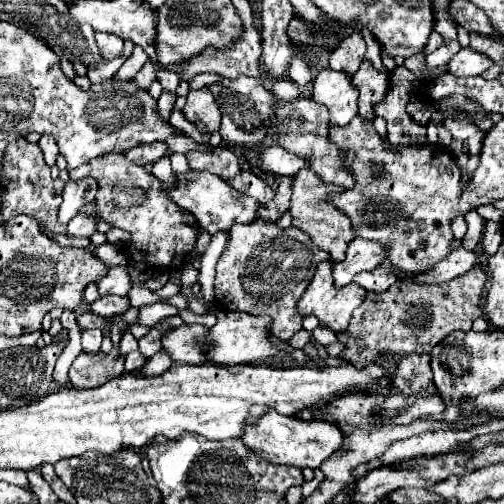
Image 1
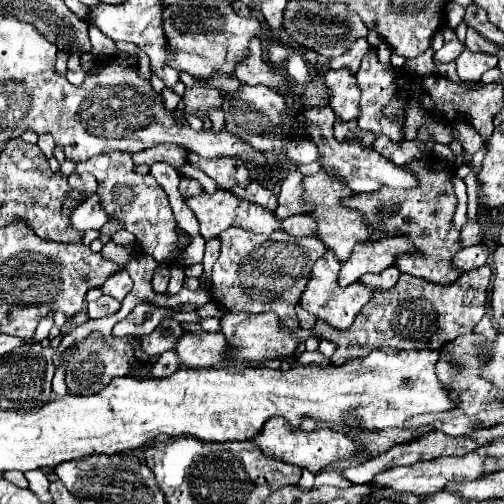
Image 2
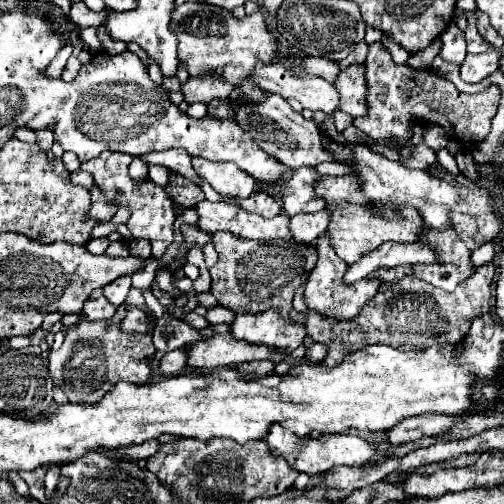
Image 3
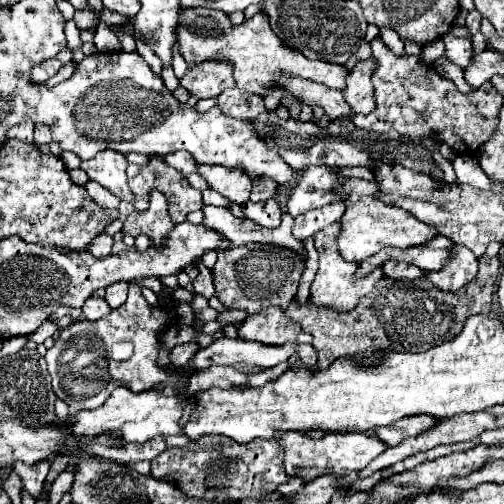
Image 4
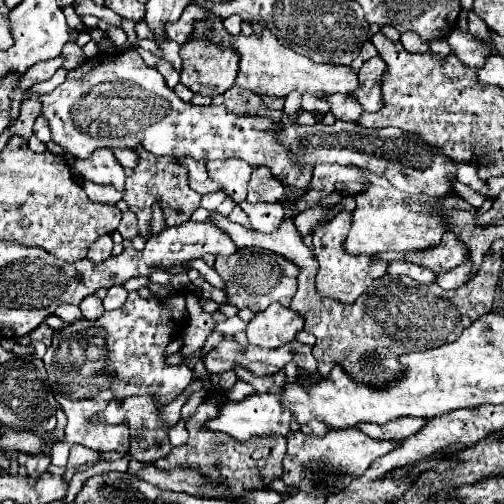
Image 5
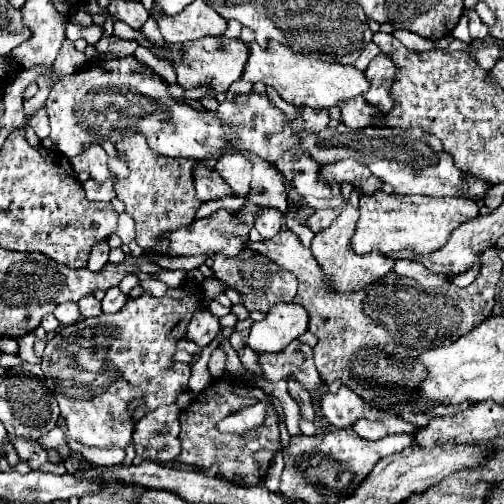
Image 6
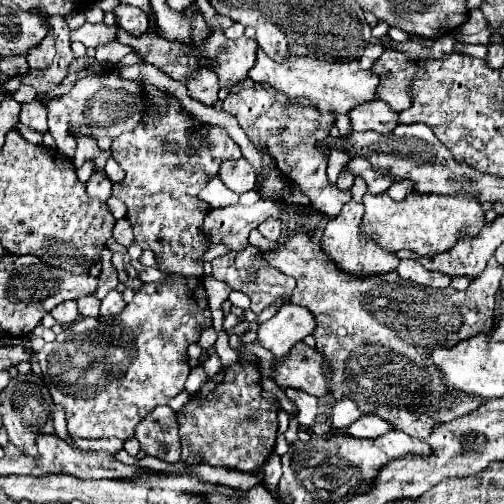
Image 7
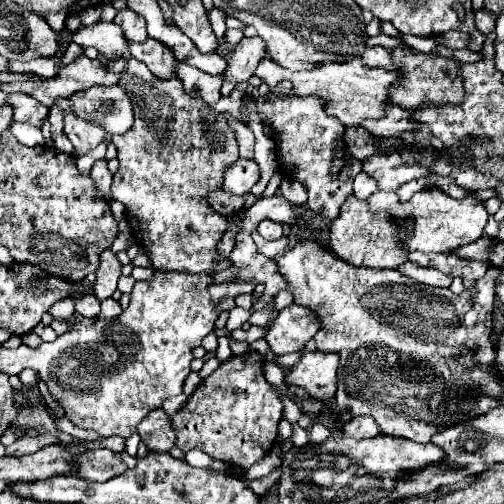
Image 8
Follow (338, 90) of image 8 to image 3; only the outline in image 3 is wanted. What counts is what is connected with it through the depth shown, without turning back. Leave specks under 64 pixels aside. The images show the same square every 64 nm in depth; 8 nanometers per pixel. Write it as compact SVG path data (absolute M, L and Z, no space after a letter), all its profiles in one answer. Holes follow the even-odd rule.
M182 4L172 12L170 28L172 32L178 28L178 58L188 66L190 76L214 72L240 86L252 76L258 62L272 64L280 56L276 38L268 30L266 16L260 12L236 20L228 10L220 10L218 6ZM302 58L300 60L300 68L306 72L306 74L312 74L312 76L320 76L324 78L326 82L334 84L336 76L340 74L340 68L336 62L330 62L330 60L324 60L324 58Z

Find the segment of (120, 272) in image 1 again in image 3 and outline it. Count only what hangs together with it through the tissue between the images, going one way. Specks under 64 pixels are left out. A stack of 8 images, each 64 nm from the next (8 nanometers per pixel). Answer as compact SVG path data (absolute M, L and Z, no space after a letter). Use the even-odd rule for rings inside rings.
M120 278L120 280L114 280L114 284L108 284L104 288L104 296L108 298L110 304L114 306L120 306L124 304L126 296L128 296L128 290L130 290L130 278Z

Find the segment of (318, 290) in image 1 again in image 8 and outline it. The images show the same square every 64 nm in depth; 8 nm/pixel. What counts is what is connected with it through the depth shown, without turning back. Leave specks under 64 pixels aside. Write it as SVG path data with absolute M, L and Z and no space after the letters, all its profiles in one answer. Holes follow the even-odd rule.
M354 194L342 206L340 216L334 220L330 230L330 246L338 258L344 258L352 266L364 268L398 268L408 260L408 234L394 224L388 212L372 212L366 200L358 200Z

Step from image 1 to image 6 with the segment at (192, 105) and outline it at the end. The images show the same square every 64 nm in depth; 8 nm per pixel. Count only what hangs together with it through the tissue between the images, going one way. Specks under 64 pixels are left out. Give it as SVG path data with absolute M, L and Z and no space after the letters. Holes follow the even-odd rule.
M120 20L114 22L114 36L120 40L134 40L152 52L154 50L160 50L160 52L168 50L170 52L168 60L176 72L176 82L182 88L196 88L204 80L212 80L214 94L226 93L232 82L236 82L242 76L244 66L248 62L248 44L242 40L230 40L226 36L204 36L200 40L184 42L184 44L168 44L168 42L156 44L156 42L150 42L142 32L132 30L126 24L120 24Z

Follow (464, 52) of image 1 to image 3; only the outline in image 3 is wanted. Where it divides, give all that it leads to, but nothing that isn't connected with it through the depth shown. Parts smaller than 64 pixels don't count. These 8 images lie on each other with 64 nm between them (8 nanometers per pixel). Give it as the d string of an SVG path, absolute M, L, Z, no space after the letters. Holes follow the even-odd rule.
M488 48L482 54L468 54L464 64L460 66L462 72L462 80L464 82L480 82L486 76L490 76L494 70L500 68L500 52L496 48Z

